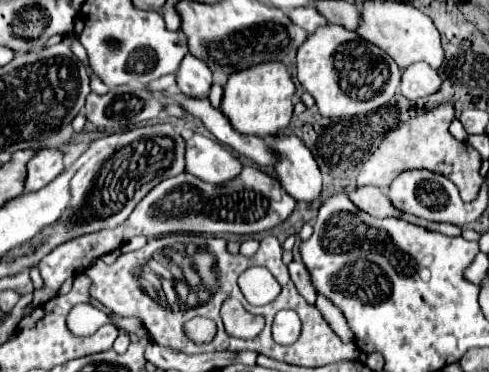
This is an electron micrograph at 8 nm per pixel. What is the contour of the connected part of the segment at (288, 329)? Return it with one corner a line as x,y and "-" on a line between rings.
281,310
273,322
273,340
277,344
293,344
301,334
301,320
295,310

